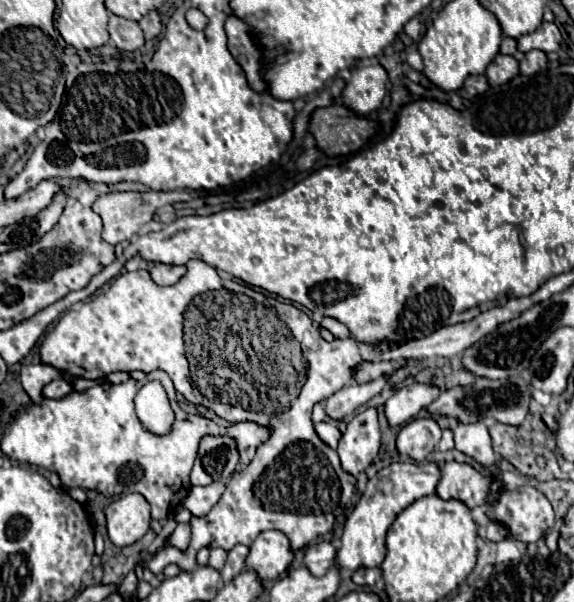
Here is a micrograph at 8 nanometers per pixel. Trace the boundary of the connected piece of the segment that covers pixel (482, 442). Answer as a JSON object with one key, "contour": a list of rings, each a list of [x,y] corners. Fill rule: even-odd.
{"contour":[[[482,421],[478,423],[468,423],[468,425],[458,425],[454,429],[454,443],[456,443],[456,449],[474,457],[478,463],[482,463],[492,475],[500,473],[500,469],[496,469],[496,455],[492,451],[492,445],[490,445],[490,435],[488,435],[488,429]]]}

